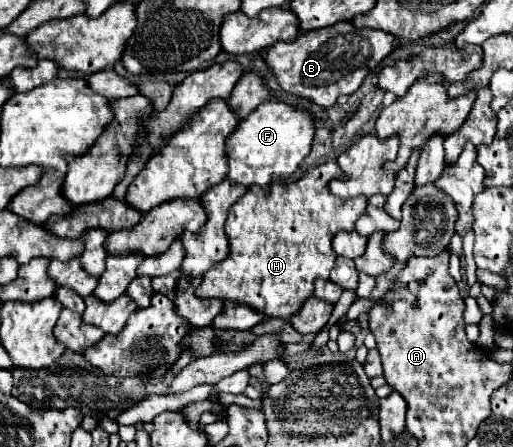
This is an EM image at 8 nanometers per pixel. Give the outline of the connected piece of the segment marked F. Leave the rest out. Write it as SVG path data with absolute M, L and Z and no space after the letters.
M267 100L259 104L237 128L227 136L227 162L231 182L243 184L247 188L261 186L265 192L271 182L279 176L291 176L301 160L309 154L313 140L313 120L309 112L297 110L285 102Z

